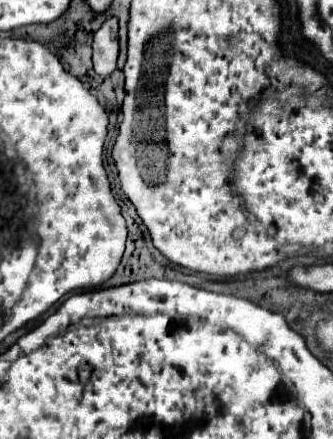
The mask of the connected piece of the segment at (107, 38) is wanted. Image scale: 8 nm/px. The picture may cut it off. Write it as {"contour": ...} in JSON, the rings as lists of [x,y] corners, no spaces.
{"contour":[[[107,17],[103,27],[93,37],[93,67],[103,77],[109,77],[117,63],[117,21],[117,17]]]}

